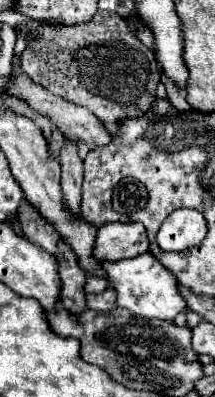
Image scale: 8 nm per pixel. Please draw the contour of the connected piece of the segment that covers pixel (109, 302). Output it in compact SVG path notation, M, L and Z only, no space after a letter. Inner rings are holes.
M105 290L101 294L87 294L87 308L97 310L97 312L105 312L105 310L113 310L117 308L115 304L115 290Z

